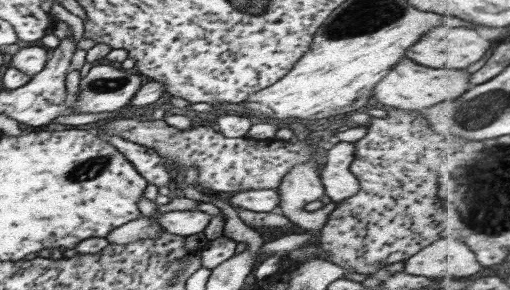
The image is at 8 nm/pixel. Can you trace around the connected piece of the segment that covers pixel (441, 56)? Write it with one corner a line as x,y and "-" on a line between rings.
435,26
431,30
427,30
411,48
407,48
407,56
409,60
427,66
427,68
455,68
455,70
463,70
475,62
479,62
489,50
491,50
493,42
485,40
479,36
477,30
471,28
445,28
445,26

